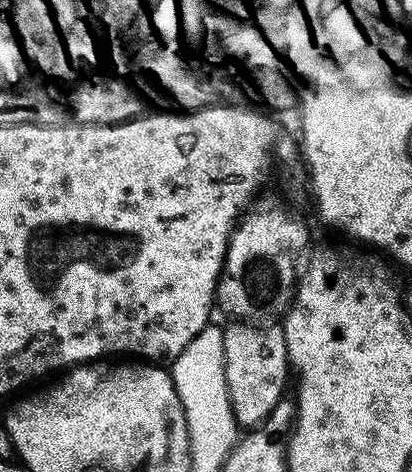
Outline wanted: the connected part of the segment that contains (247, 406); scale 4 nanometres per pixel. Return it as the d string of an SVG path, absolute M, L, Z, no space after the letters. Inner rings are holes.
M232 321L231 326L224 325L223 331L223 363L225 364L225 380L227 391L231 397L231 411L235 414L236 423L243 428L255 428L264 423L273 412L274 406L285 398L283 389L287 386L289 363L287 361L287 348L282 341L263 338L258 325Z

